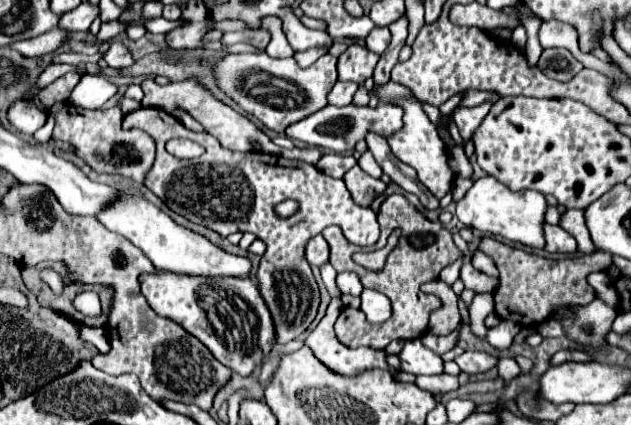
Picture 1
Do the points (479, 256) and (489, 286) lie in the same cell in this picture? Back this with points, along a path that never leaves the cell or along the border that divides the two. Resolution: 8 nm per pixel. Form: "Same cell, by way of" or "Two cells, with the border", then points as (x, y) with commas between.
Two cells, with the border (471, 261), (472, 265), (478, 271), (481, 271), (482, 273), (489, 275), (490, 277), (499, 277)

